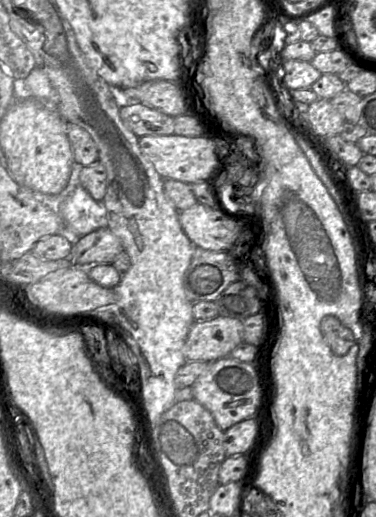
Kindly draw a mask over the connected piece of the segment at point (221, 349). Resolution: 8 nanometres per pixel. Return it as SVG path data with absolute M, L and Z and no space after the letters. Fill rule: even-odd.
M232 317L195 320L184 345L184 356L187 361L206 362L229 356L243 341L243 331L243 321Z

